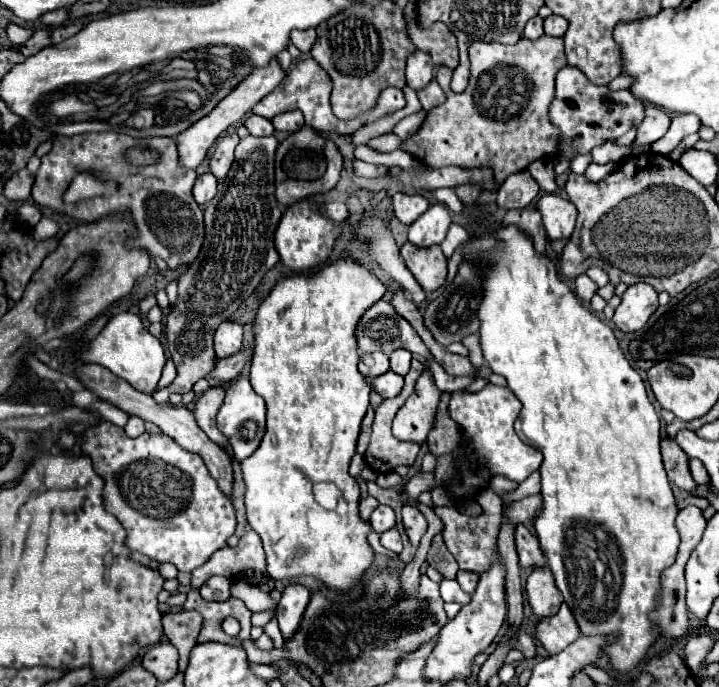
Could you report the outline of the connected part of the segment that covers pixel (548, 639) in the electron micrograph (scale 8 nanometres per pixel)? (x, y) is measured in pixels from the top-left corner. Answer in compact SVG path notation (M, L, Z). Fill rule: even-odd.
M561 604L557 614L543 618L539 622L537 638L541 640L541 644L545 646L545 650L549 654L557 654L557 652L565 650L571 642L575 642L579 638L577 622L567 604Z

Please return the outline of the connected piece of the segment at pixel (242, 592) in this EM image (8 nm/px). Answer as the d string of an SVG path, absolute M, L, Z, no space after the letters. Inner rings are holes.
M233 582L231 596L241 598L251 612L263 612L269 606L273 606L269 594L263 592L261 588L257 588L257 586L251 586L249 582Z

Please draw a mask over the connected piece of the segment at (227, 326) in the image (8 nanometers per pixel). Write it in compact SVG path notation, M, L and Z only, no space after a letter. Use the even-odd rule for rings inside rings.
M223 322L215 332L215 354L217 358L233 356L243 346L243 328L235 322Z

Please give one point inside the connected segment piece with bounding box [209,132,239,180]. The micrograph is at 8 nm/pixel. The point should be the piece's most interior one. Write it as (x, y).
(220, 162)

